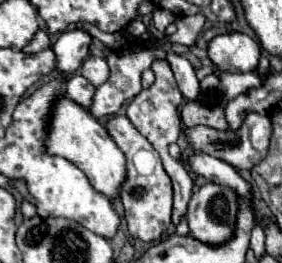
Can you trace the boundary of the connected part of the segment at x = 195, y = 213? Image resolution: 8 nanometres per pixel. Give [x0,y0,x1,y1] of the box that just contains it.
[188,182,236,246]

